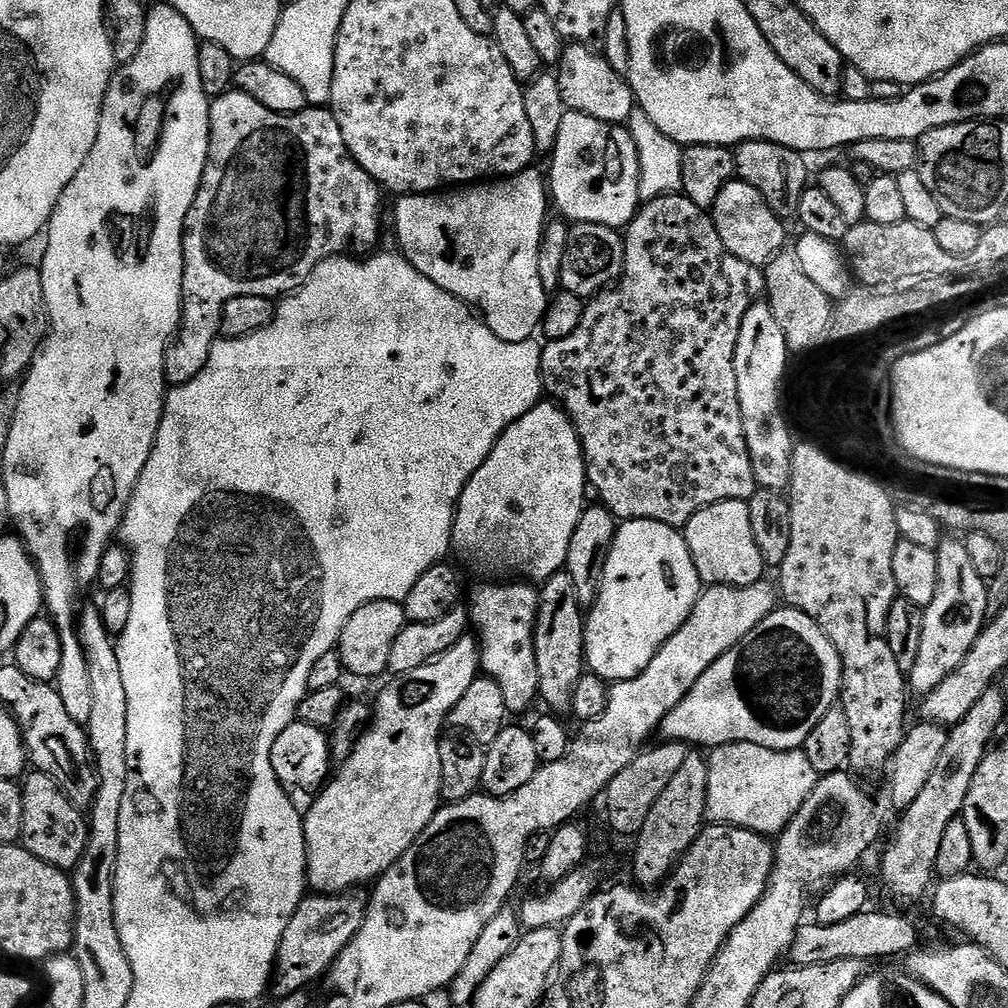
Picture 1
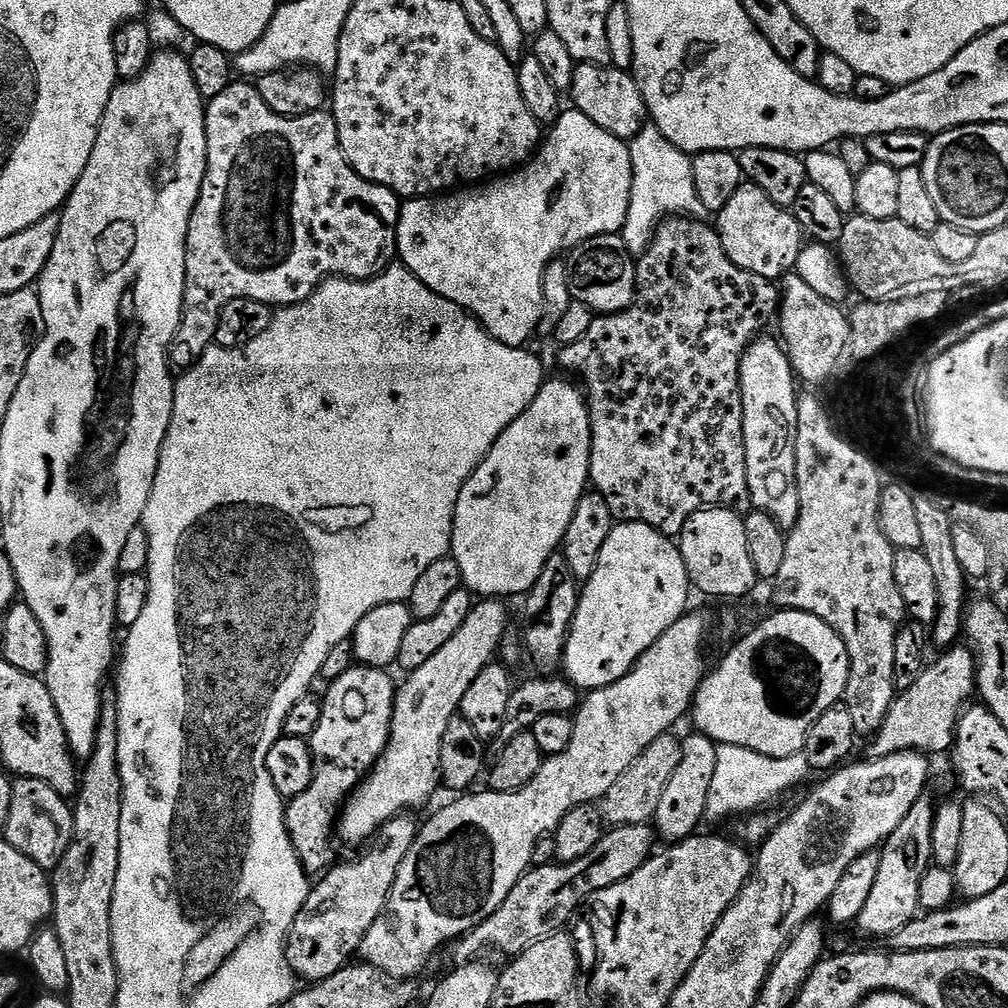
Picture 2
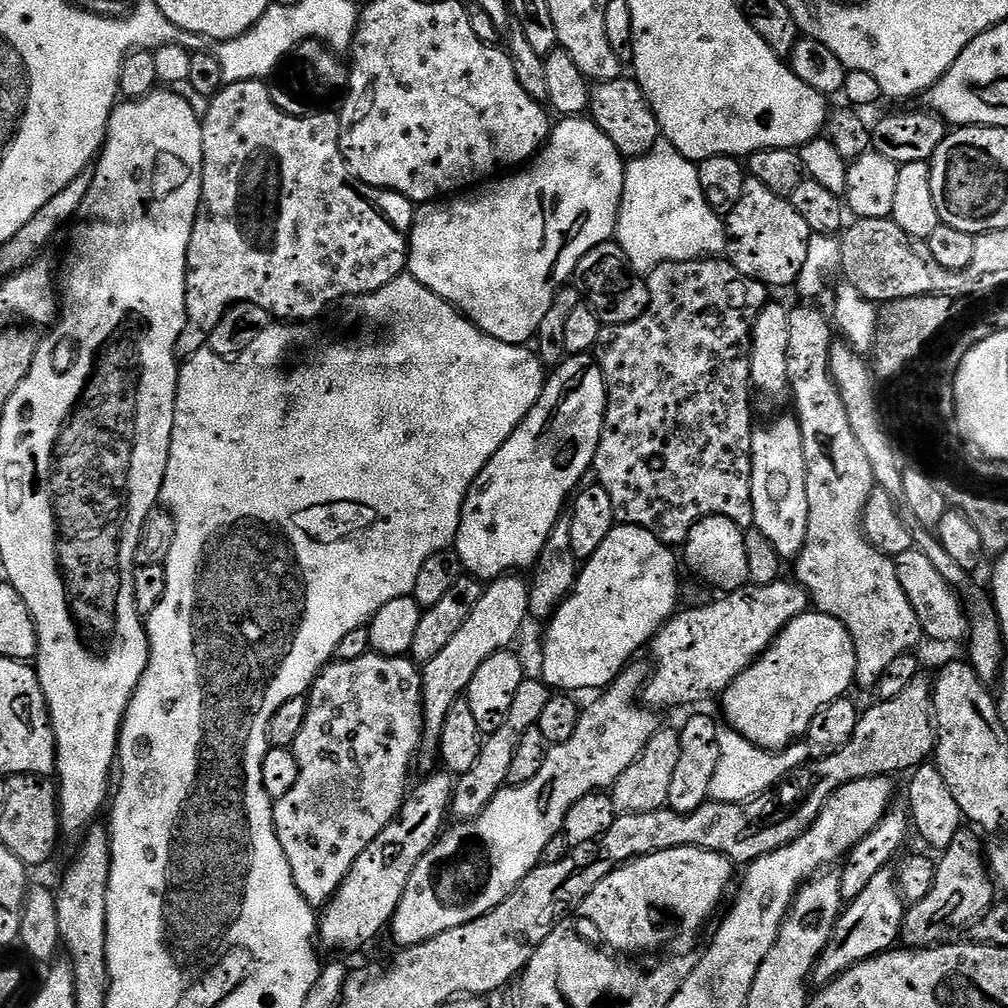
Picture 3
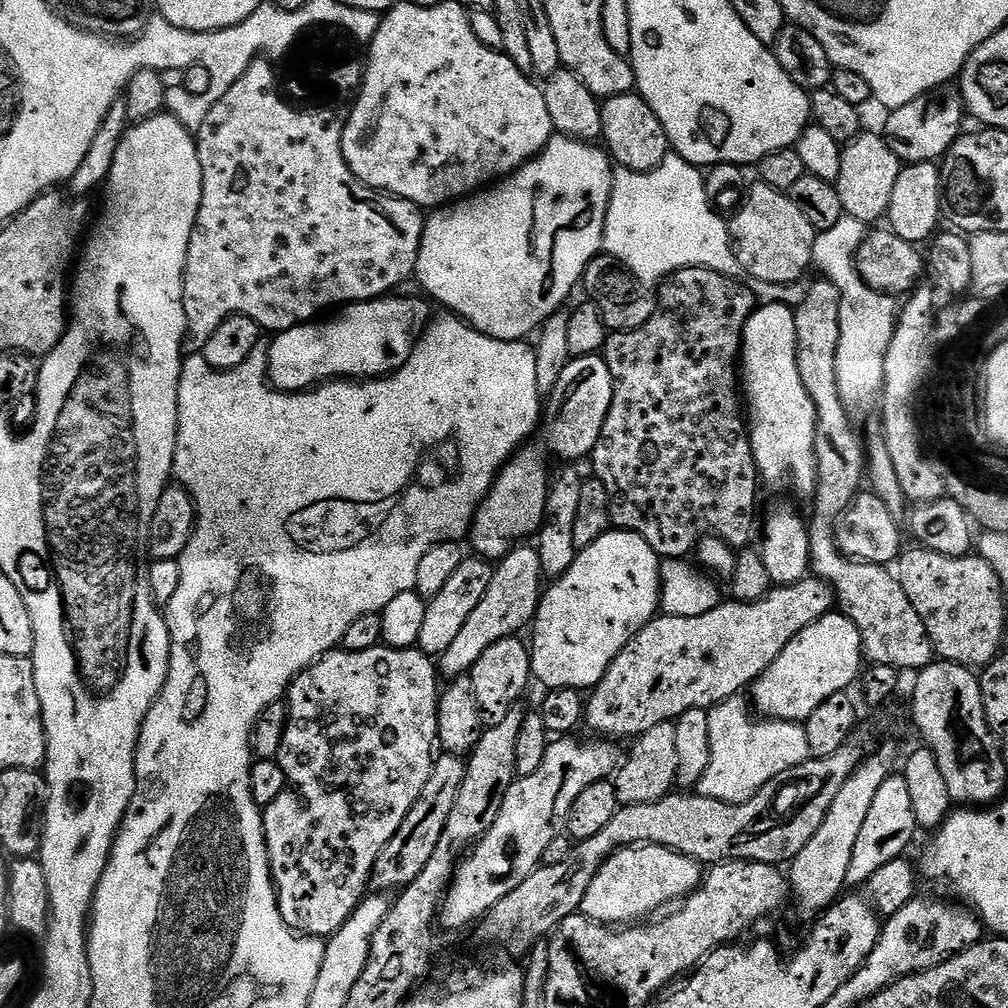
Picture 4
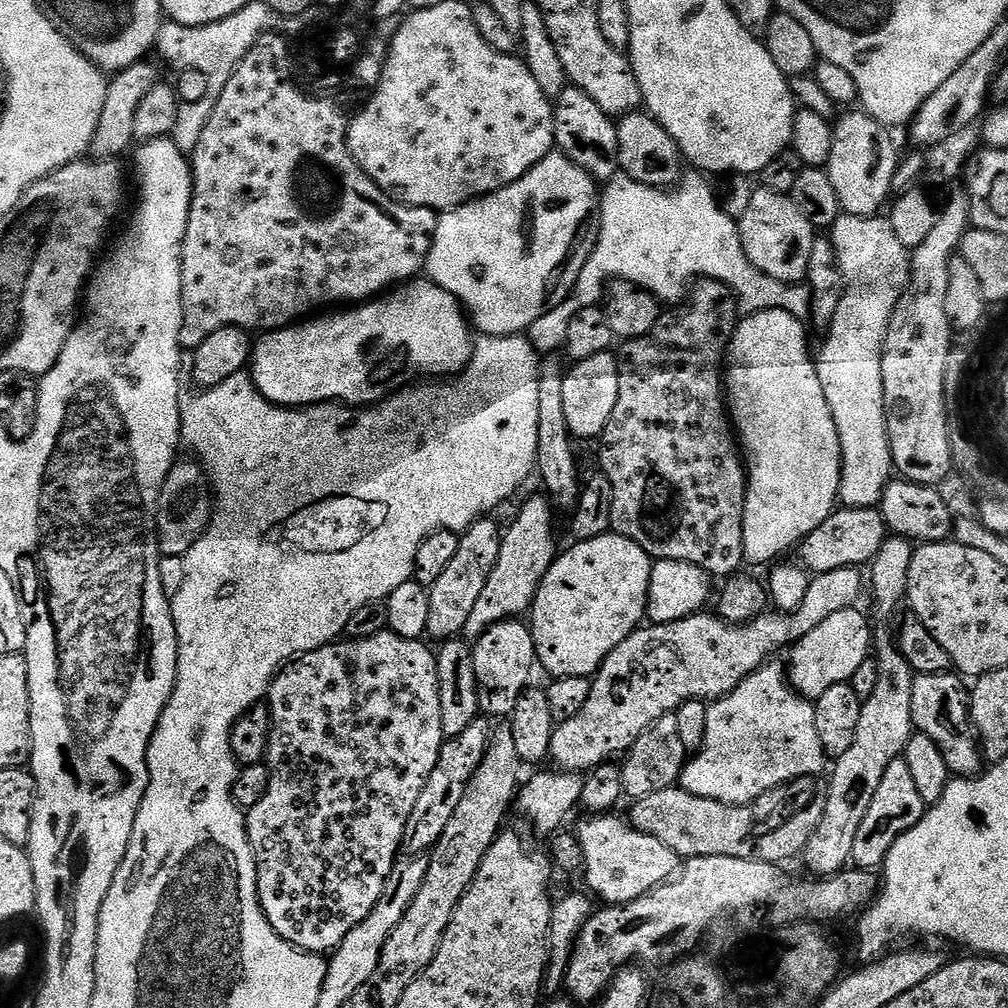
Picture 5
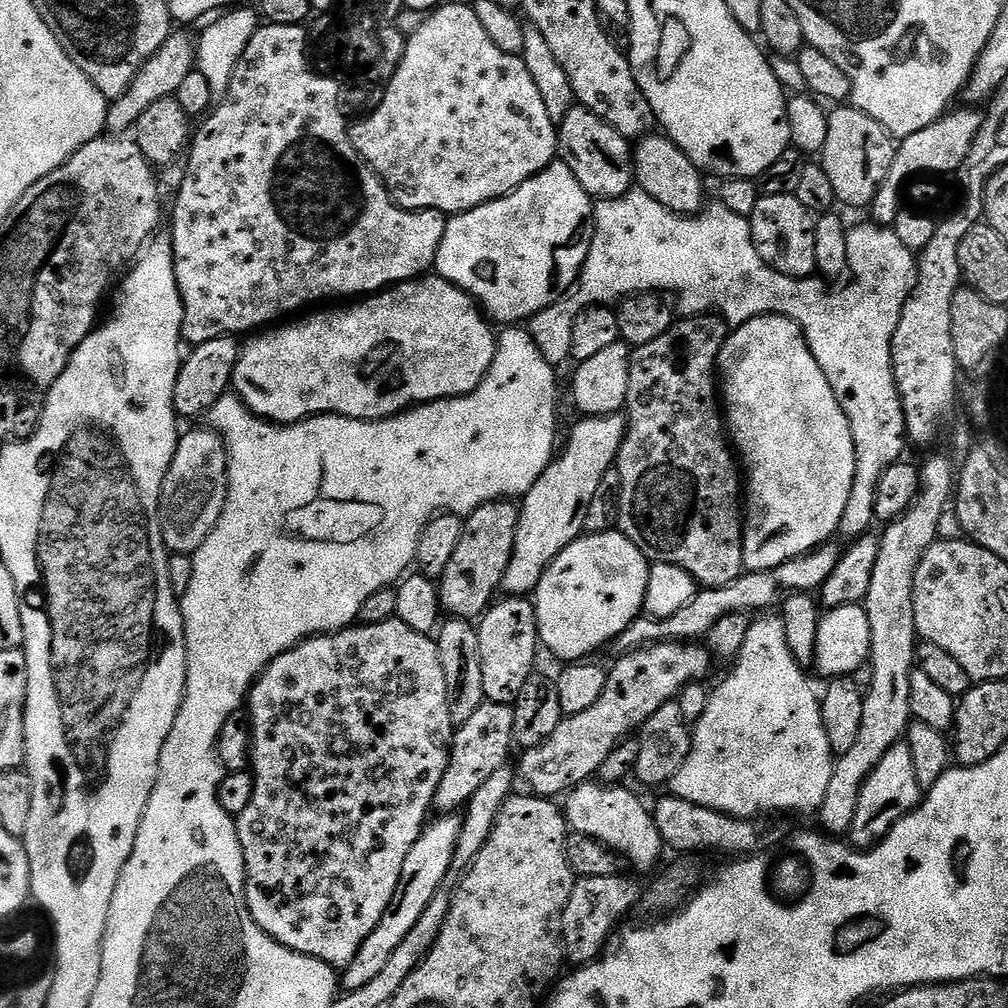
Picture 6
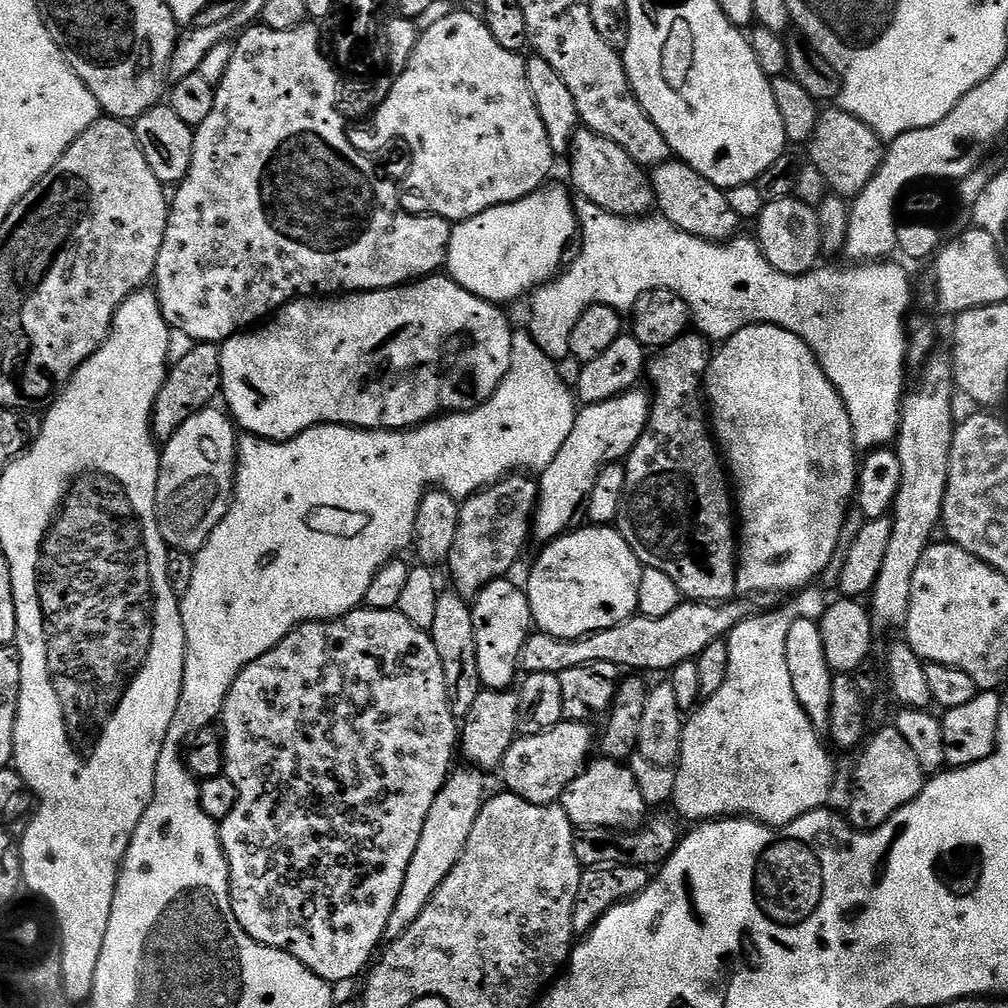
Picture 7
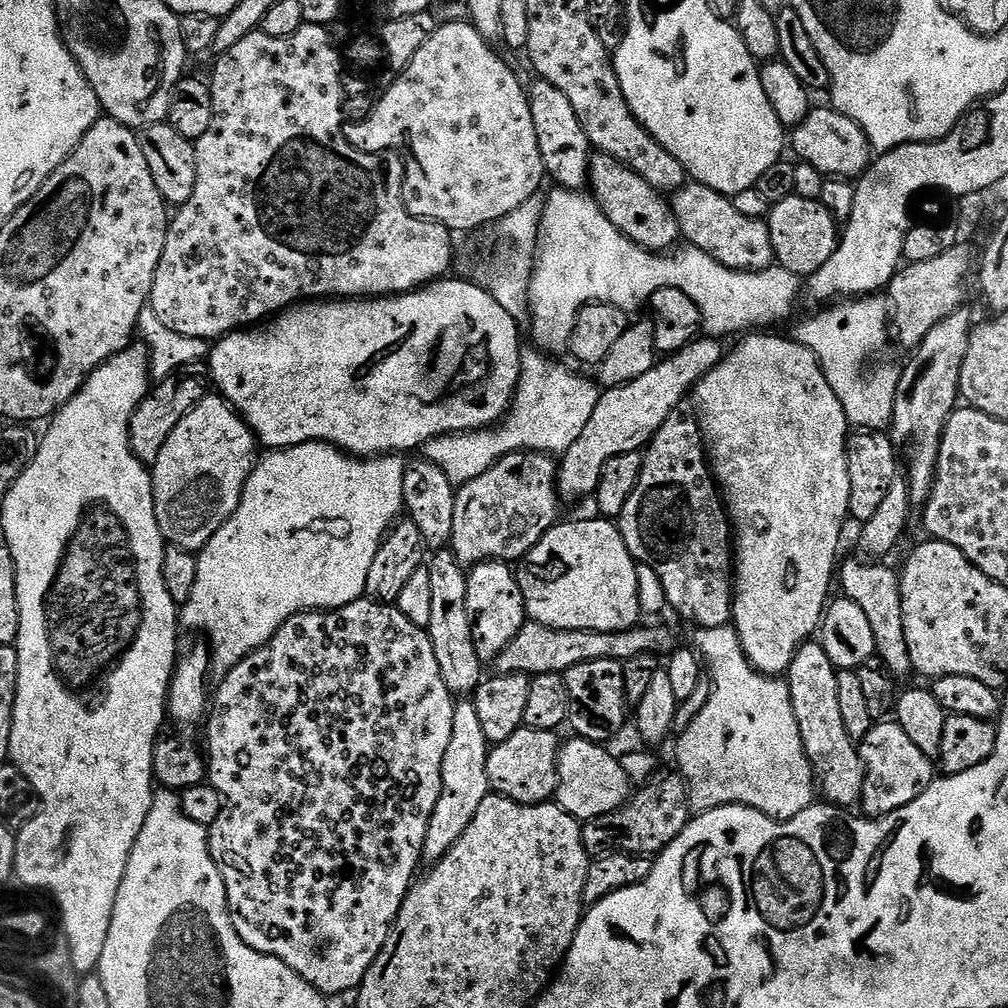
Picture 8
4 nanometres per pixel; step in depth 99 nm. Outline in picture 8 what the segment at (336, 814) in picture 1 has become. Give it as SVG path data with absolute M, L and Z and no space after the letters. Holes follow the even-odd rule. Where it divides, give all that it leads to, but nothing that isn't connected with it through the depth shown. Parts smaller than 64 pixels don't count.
M697 338L680 352L673 352L665 355L642 378L634 378L634 382L623 384L617 388L607 389L601 395L598 406L594 406L594 414L590 414L590 422L582 429L582 435L578 437L578 442L570 446L558 460L558 471L556 474L556 487L563 499L576 500L579 496L591 497L598 486L598 478L602 478L602 466L610 462L610 458L618 458L618 454L641 451L649 442L652 435L660 429L662 422L670 418L670 414L679 404L685 403L684 396L695 389L696 383L704 377L717 362L723 360L726 355L726 348L723 348L721 341L716 338Z

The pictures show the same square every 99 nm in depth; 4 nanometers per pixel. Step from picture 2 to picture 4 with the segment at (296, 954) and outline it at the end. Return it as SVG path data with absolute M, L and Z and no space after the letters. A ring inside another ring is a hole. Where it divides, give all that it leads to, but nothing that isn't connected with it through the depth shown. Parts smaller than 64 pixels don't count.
M447 754L435 757L432 773L426 782L423 794L418 798L418 802L414 802L398 834L394 834L394 838L386 842L382 854L378 854L378 862L372 871L371 887L373 889L402 890L407 884L414 882L418 874L422 874L422 866L430 862L434 854L434 846L438 846L438 838L442 838L442 830L446 830L446 818L450 818L450 810L454 810L454 798L458 798L465 767L465 761L461 757Z

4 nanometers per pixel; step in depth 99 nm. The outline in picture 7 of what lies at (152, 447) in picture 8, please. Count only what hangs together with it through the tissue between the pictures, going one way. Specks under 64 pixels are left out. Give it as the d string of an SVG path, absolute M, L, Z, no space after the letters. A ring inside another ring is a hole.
M197 343L190 354L181 361L173 363L168 369L162 390L158 390L158 398L152 411L152 434L157 441L167 442L174 438L178 426L186 422L186 418L194 418L204 408L213 403L212 400L221 395L222 358L219 347L215 344Z

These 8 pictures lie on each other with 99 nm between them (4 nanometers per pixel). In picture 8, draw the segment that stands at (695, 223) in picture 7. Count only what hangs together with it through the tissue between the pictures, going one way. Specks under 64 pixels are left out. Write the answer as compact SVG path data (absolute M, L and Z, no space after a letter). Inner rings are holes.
M688 182L671 193L670 203L680 227L680 235L691 247L710 254L710 258L734 270L760 272L773 267L774 257L767 223L738 214L731 199L718 190L710 190L710 186L705 184Z

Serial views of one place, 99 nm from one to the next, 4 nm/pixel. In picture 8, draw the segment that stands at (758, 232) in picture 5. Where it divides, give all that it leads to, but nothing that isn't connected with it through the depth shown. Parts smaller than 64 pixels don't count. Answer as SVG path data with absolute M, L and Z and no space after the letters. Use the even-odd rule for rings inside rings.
M797 195L786 198L771 205L766 223L770 230L772 254L779 267L790 270L795 276L807 278L830 262L830 254L834 254L838 243L838 222L819 200Z

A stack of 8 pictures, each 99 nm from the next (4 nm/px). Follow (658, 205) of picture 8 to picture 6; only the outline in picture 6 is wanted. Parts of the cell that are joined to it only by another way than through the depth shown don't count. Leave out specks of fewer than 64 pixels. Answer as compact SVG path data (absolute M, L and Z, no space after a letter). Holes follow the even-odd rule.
M574 107L558 122L556 129L556 155L559 163L570 166L570 171L578 182L582 182L582 190L586 190L594 198L600 200L617 200L618 197L633 191L634 169L632 166L632 154L634 148L629 137L618 134L614 126L607 124L598 114L594 114L588 108Z

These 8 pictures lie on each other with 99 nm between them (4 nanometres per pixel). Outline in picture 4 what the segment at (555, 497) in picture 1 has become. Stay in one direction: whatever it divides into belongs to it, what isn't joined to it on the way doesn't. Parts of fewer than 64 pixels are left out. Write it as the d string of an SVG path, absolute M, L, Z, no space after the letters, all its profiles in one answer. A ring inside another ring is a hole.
M603 355L577 356L569 360L566 370L562 370L562 378L558 378L558 386L552 395L547 397L546 411L542 416L542 432L548 448L556 456L561 456L564 462L580 462L583 458L591 457L594 446L602 434L602 426L606 422L606 414L612 401L612 375L610 366L606 366ZM528 442L516 455L501 468L486 498L480 503L470 529L471 551L475 555L499 562L507 552L511 552L527 536L535 537L544 525L546 504L548 502L548 456L538 445Z

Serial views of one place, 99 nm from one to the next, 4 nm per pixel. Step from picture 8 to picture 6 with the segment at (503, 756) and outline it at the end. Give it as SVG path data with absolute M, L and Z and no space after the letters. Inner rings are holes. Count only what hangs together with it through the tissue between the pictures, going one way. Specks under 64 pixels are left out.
M665 642L649 644L647 648L640 648L636 652L626 652L619 657L616 665L608 668L606 690L602 690L602 698L590 706L590 710L582 710L582 714L565 716L561 720L558 730L546 738L538 746L527 749L520 760L518 776L521 781L529 784L535 795L545 798L560 798L577 788L579 784L591 781L599 773L602 762L610 758L613 748L617 744L629 739L647 720L654 710L664 704L671 704L687 684L695 684L705 679L704 675L714 665L714 657L707 647L700 642Z

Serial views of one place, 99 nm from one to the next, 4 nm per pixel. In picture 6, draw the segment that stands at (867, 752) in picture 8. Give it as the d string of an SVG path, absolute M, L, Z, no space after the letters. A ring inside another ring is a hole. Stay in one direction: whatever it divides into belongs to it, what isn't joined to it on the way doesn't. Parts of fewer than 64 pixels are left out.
M901 742L890 746L886 754L882 754L882 762L874 766L874 770L866 778L862 790L858 794L858 810L854 810L854 822L846 836L853 848L867 850L880 844L890 834L890 830L902 818L906 818L913 810L920 807L922 790L918 786L918 778L914 778L914 762L910 758L910 746Z

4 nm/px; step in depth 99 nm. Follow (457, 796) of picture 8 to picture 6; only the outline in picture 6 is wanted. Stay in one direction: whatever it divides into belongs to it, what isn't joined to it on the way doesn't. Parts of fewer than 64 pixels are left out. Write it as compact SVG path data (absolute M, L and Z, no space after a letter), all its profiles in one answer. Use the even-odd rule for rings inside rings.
M444 814L433 819L425 827L424 832L414 842L410 854L406 854L406 863L402 865L402 878L398 878L398 886L394 890L394 898L390 898L390 906L386 906L386 914L382 914L382 922L374 926L374 934L362 942L358 954L349 962L348 967L342 972L342 988L344 992L353 992L373 978L382 974L386 962L390 962L390 954L402 946L402 938L414 930L418 918L422 918L426 906L445 887L444 879L452 872L452 859L454 850L458 846L458 834L460 833L461 817L456 814Z

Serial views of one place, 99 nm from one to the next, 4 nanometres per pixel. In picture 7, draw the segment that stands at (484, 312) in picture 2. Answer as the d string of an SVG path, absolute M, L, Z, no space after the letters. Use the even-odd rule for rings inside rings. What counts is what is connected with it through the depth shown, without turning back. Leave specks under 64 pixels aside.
M552 182L518 202L459 221L450 234L447 275L470 294L497 306L509 306L524 295L525 299L541 284L556 279L571 264L580 238L574 196L565 188Z

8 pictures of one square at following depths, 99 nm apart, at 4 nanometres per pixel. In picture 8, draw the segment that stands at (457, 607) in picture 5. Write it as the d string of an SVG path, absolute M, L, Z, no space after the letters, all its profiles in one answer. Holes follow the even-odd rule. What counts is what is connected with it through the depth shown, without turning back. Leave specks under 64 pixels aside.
M512 452L494 462L486 474L474 476L470 482L459 485L454 502L454 534L451 550L454 558L466 570L487 560L519 562L561 519L562 497L556 487L558 464L546 452Z

